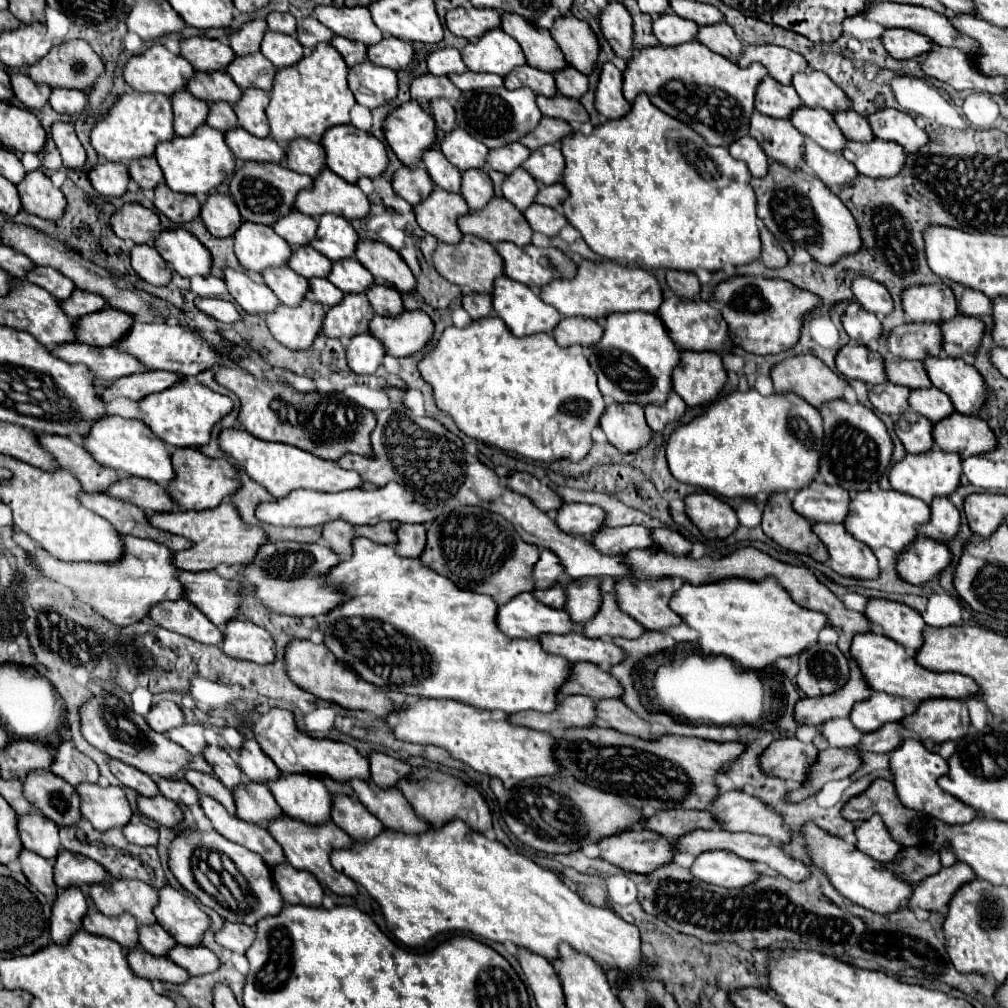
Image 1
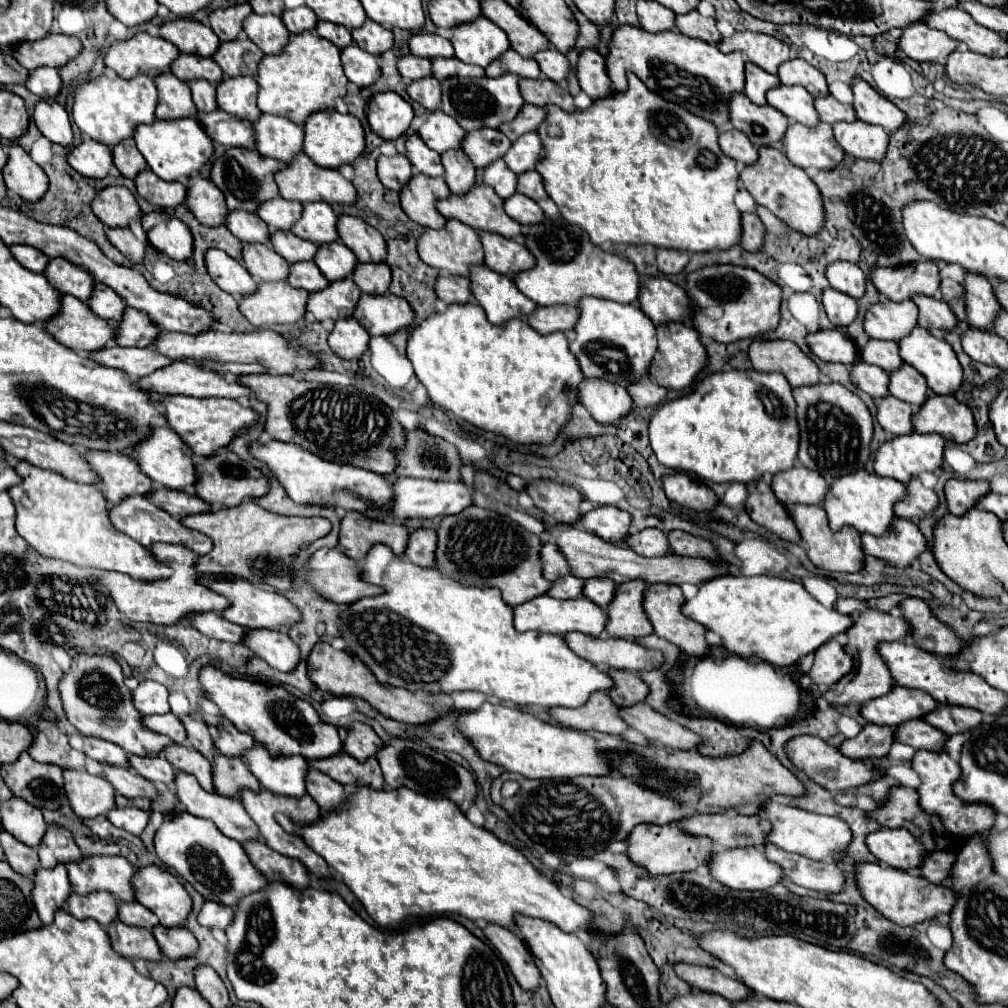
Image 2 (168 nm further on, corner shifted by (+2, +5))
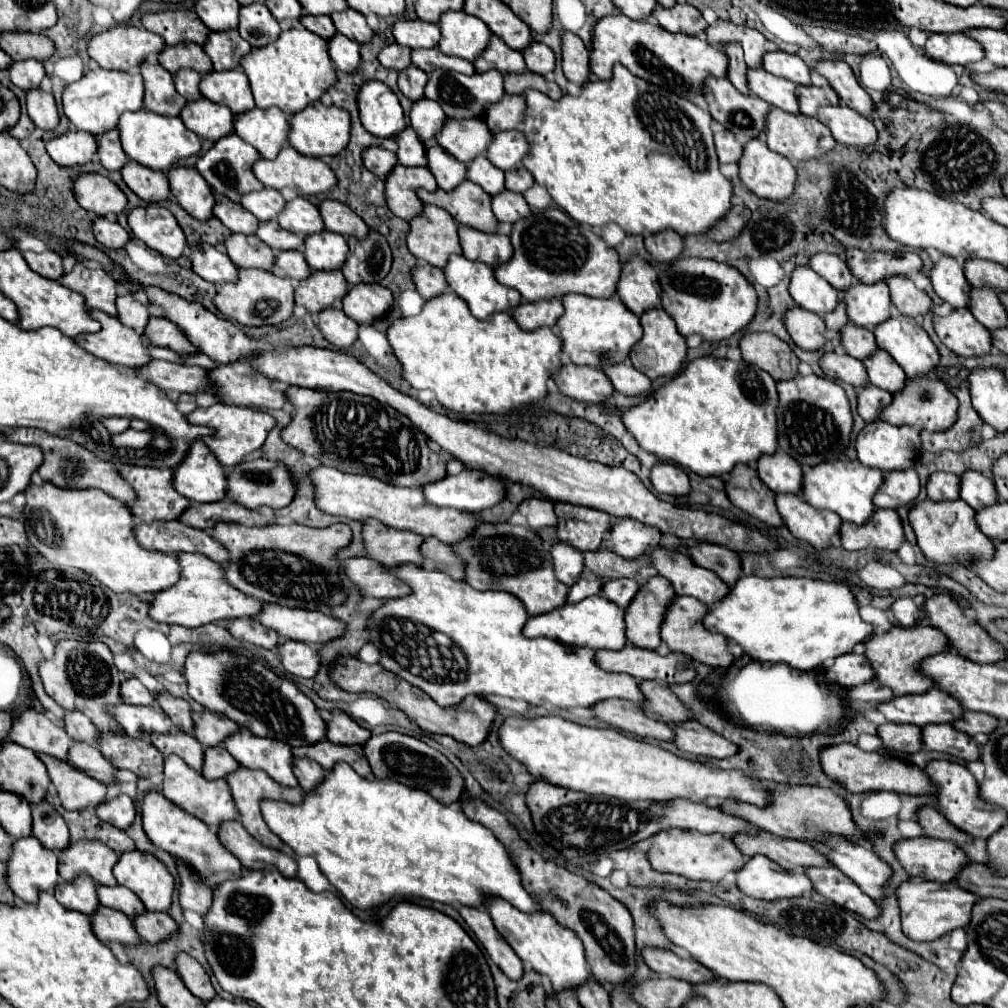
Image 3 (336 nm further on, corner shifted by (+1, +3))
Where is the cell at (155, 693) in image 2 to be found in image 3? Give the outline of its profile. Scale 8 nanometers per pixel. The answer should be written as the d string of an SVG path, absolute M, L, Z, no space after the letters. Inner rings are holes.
M125 679L121 683L119 695L129 705L153 705L155 703L153 693L143 683L139 683L137 679Z

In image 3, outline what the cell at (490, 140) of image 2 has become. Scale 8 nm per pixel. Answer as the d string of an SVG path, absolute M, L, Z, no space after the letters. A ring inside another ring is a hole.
M447 117L435 141L461 163L469 163L475 155L485 153L493 135L481 119L451 119Z

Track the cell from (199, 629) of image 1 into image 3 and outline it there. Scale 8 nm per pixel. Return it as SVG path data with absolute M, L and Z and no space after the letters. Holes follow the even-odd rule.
M243 617L243 619L231 621L229 631L231 631L233 637L243 639L243 641L249 641L249 643L255 643L255 645L265 647L265 649L275 649L275 647L279 647L279 643L283 641L283 639L277 635L277 631L261 625L261 623L255 621L253 617Z

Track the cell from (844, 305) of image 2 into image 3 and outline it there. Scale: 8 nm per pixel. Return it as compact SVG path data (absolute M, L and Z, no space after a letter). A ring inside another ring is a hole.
M795 267L789 279L789 295L801 305L817 315L825 315L839 303L839 291L831 287L823 277L815 275L809 267Z

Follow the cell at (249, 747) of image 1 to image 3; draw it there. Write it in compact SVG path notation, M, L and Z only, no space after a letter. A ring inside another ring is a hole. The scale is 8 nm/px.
M207 709L201 711L201 713L195 713L193 723L195 723L193 737L205 747L223 743L223 739L227 735L233 735L239 729L239 725L235 725L225 715L219 715L219 713L213 713L213 711L207 711Z

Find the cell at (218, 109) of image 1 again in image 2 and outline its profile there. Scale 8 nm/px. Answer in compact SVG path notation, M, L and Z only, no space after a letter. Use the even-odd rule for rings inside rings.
M194 81L190 83L190 89L192 89L192 99L194 99L194 105L200 113L212 113L214 109L218 109L216 105L216 87L208 81Z

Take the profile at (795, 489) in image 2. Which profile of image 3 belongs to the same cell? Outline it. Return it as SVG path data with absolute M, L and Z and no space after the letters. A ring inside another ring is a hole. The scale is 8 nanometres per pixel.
M775 451L773 455L761 455L757 461L759 479L773 493L797 493L801 487L801 467L785 451Z

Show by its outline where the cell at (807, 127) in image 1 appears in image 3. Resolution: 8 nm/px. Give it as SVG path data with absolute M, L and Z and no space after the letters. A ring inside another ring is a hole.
M747 69L747 87L753 95L761 97L769 105L775 105L789 113L799 113L799 101L795 99L795 83L775 77L763 69Z

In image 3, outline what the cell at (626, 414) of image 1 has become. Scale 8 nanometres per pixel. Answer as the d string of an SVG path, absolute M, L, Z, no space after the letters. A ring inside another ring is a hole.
M567 363L551 375L559 391L575 401L587 401L587 403L601 403L607 399L607 395L613 393L611 381L607 375L597 367L579 367L573 363Z

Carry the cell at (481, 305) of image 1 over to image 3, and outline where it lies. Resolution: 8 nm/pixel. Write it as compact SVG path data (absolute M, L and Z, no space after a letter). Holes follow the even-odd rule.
M417 263L417 267L411 269L411 279L415 285L415 291L423 299L431 299L447 291L447 283L443 279L443 271L437 267L431 267L429 263Z

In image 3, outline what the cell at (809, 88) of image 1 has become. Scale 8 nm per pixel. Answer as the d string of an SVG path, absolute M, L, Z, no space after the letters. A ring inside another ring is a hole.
M767 51L763 55L763 69L777 77L793 81L795 85L811 85L809 67L797 55L785 51Z

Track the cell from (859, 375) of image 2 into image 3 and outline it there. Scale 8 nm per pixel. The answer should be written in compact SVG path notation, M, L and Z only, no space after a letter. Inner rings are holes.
M831 351L831 353L821 355L819 365L827 377L841 379L841 381L853 385L855 389L859 389L867 383L867 371L863 371L863 363L855 357L839 355L839 353Z

